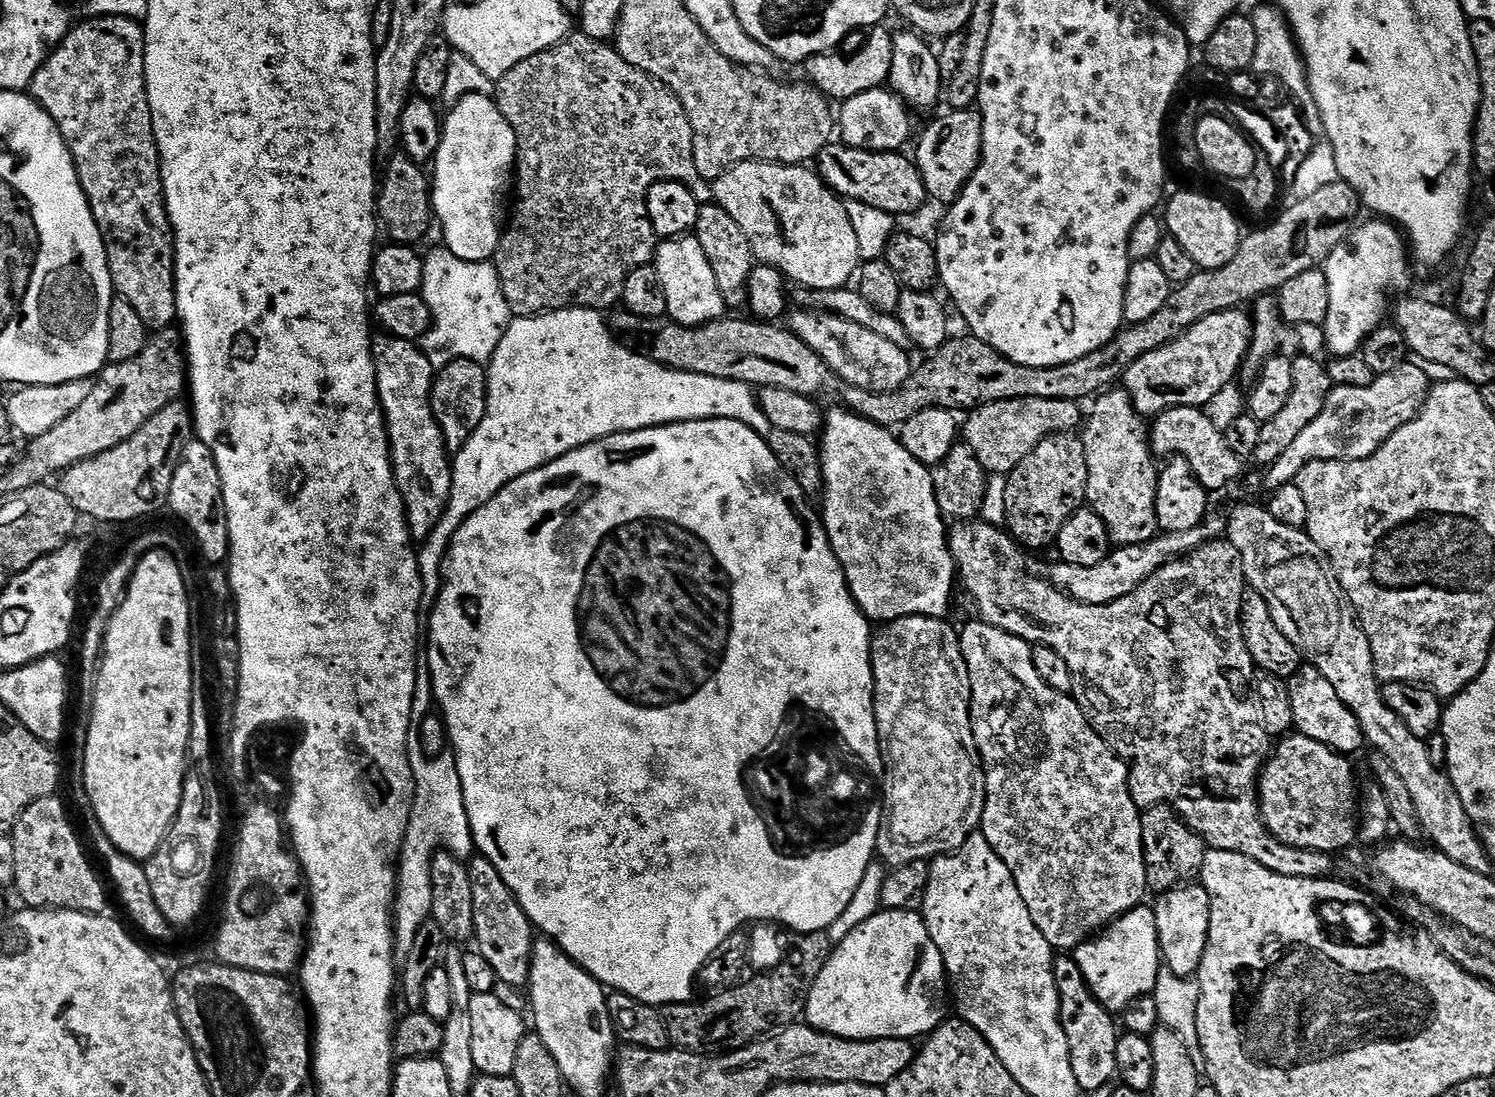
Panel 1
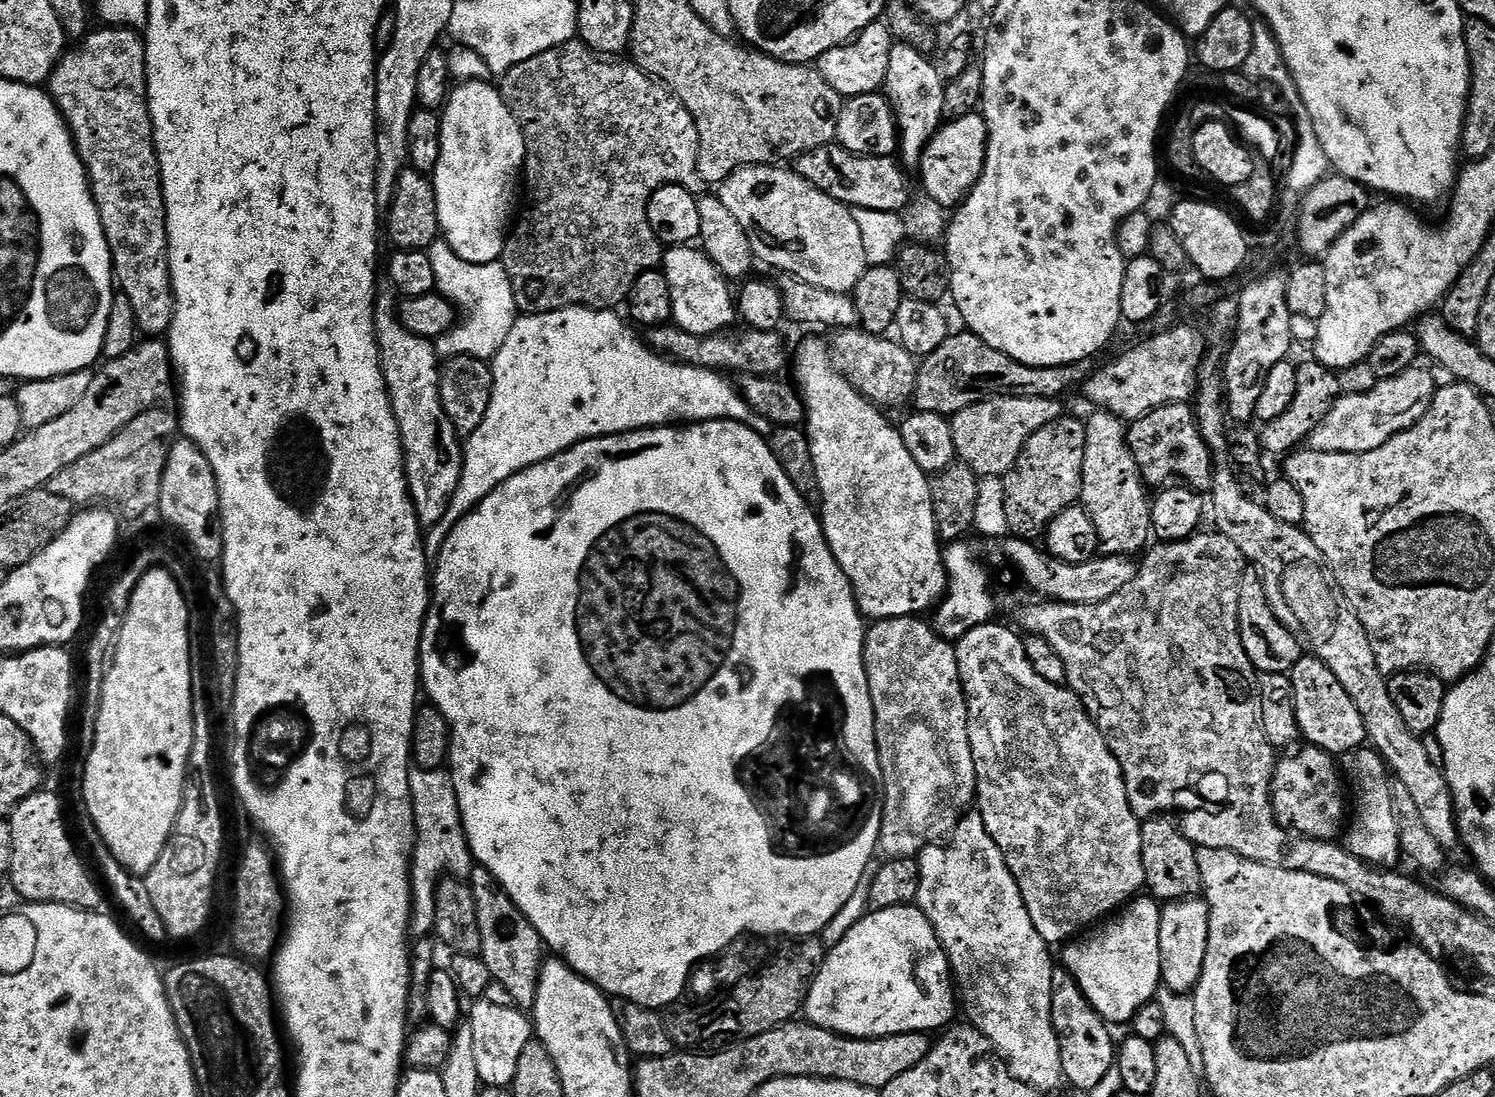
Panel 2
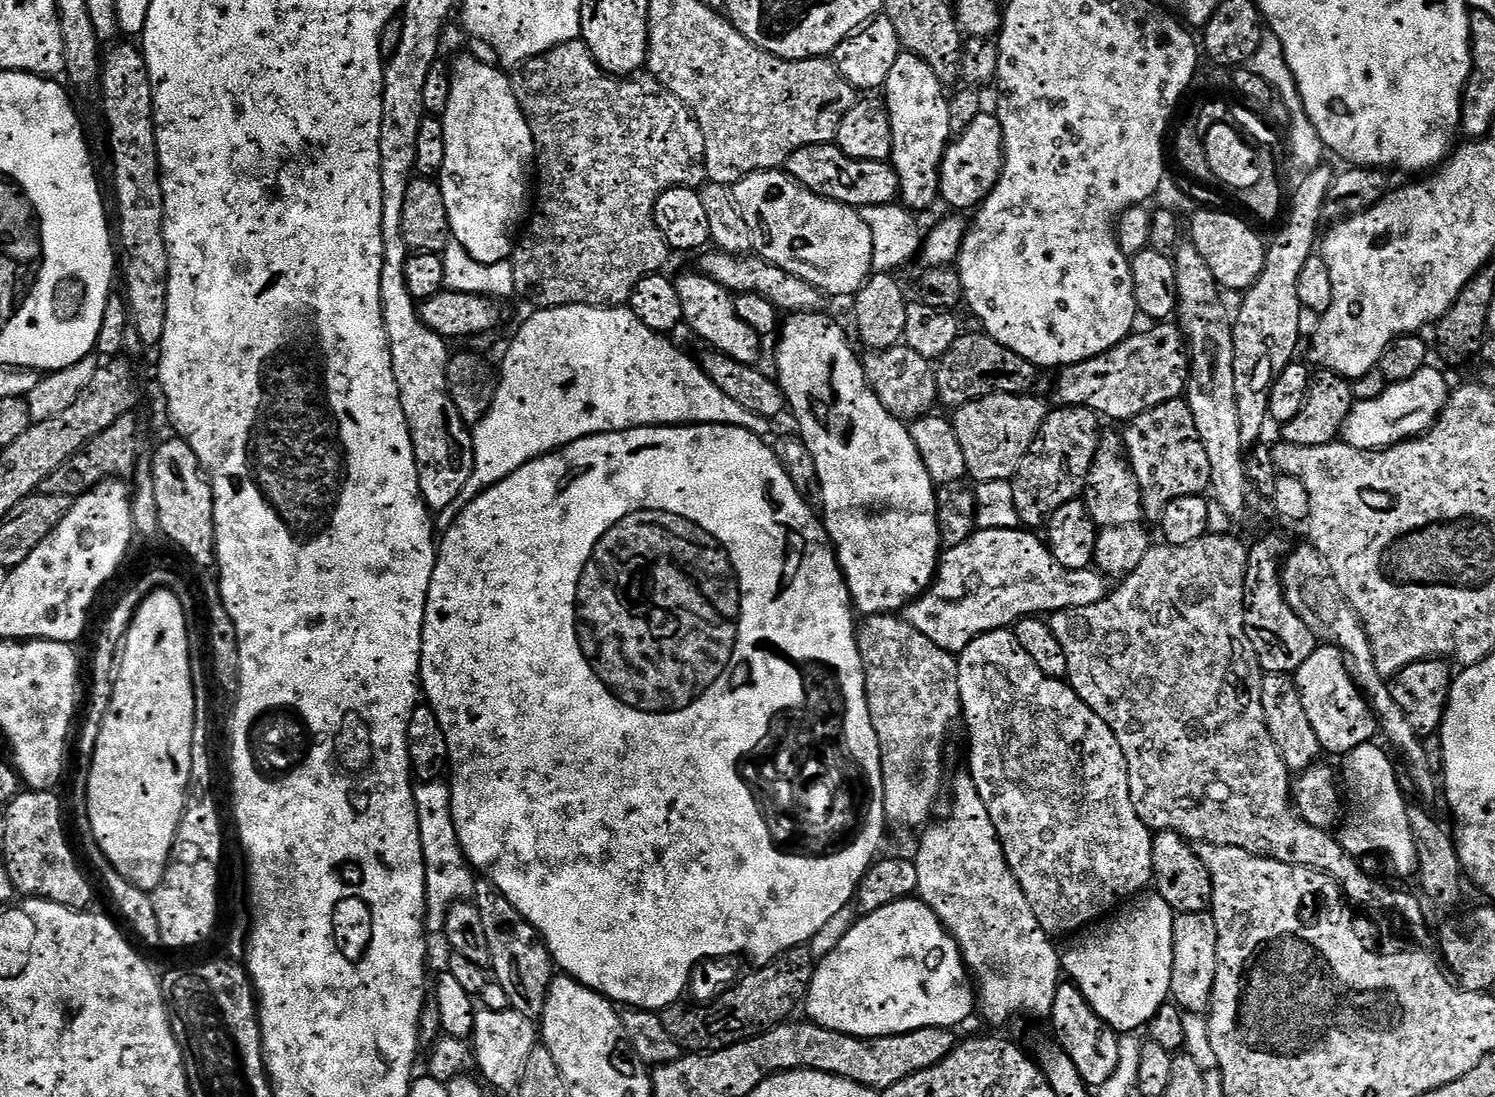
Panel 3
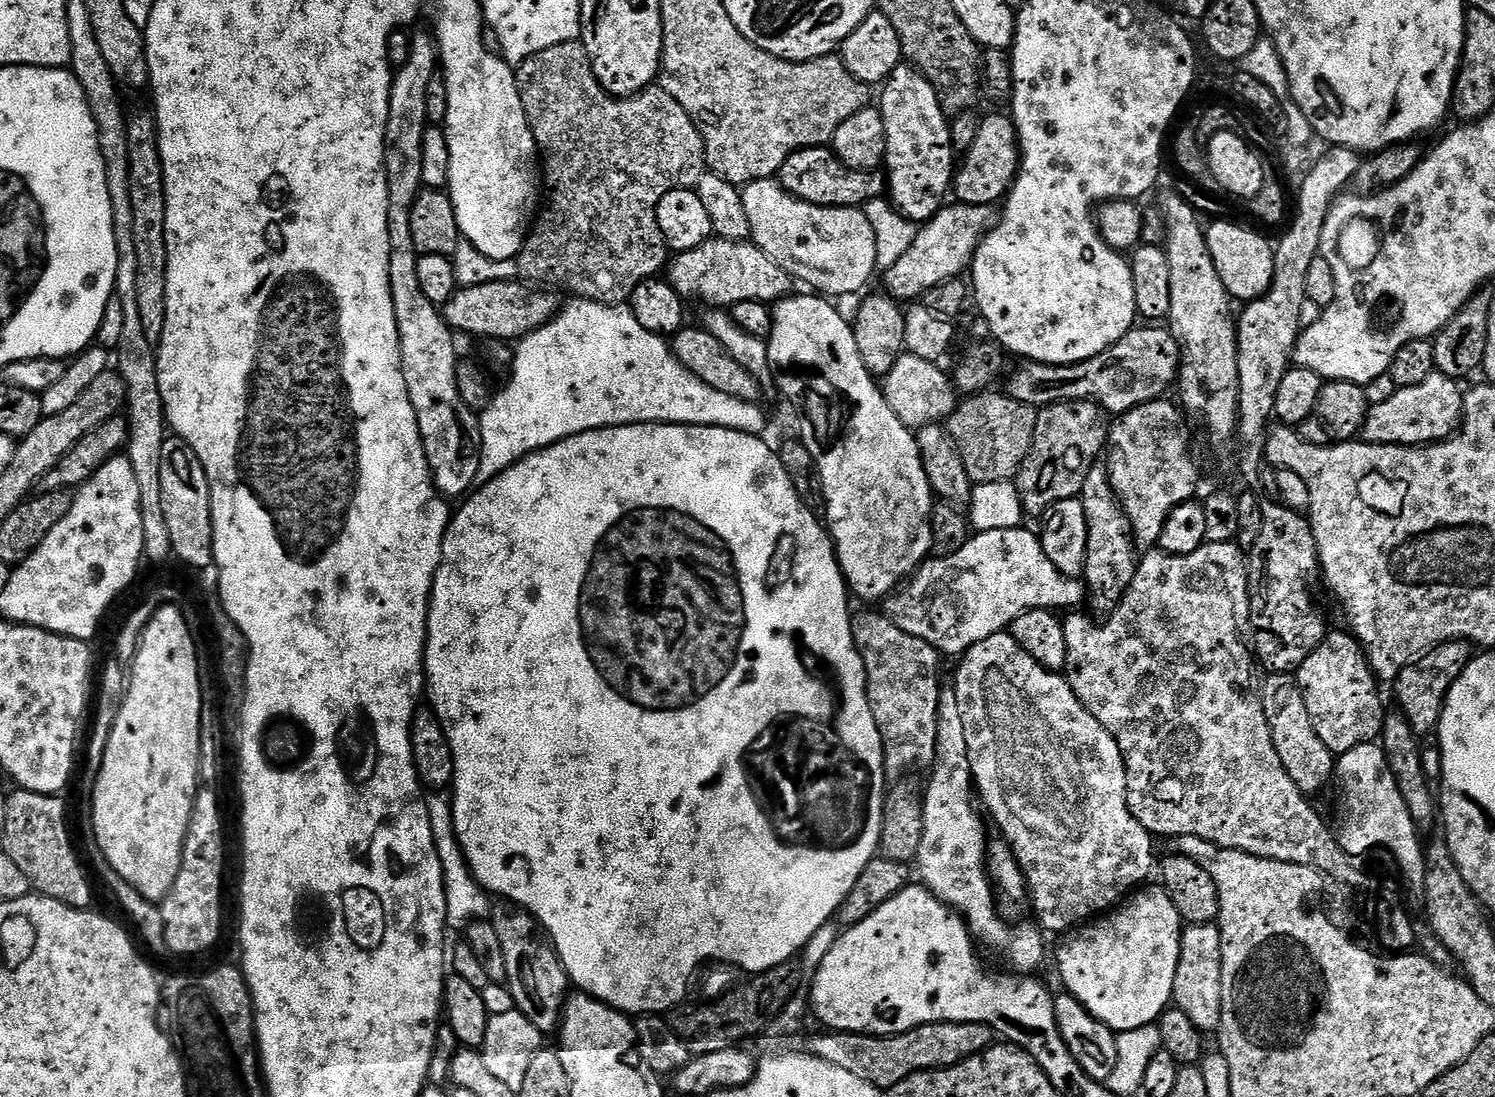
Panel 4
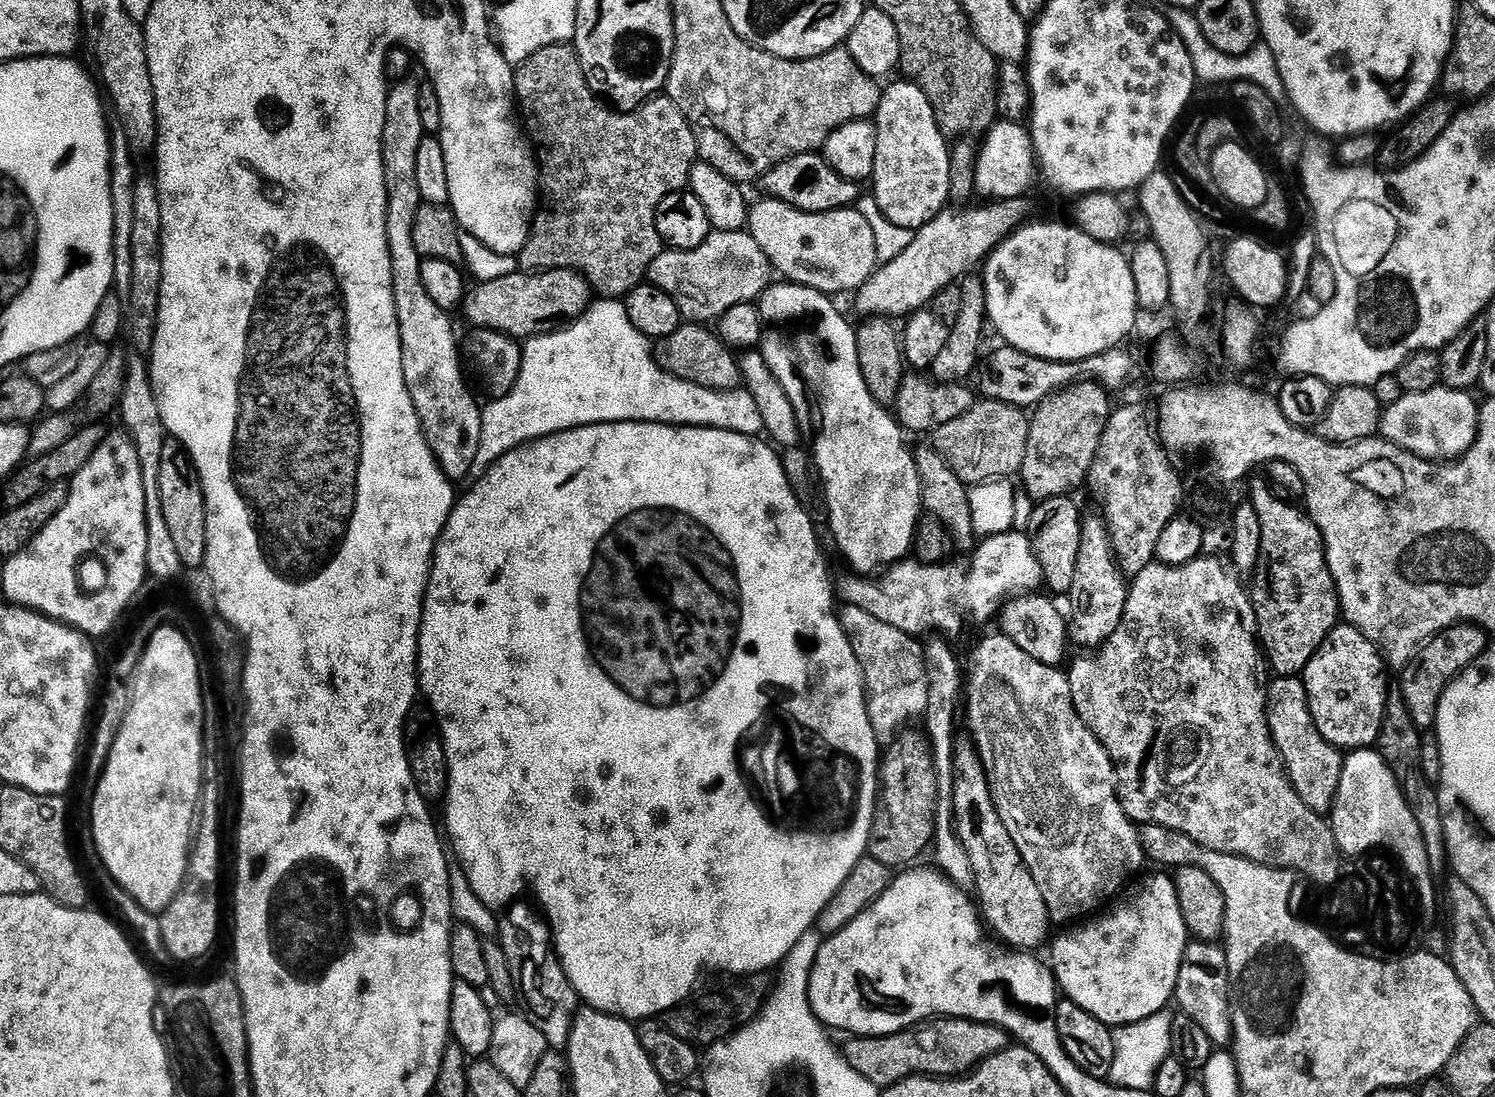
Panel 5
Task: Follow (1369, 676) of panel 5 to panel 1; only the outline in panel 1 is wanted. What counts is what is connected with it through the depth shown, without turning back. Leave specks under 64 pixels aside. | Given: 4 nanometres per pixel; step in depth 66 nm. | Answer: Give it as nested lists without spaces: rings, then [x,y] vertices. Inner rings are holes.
[[[1302,666],[1288,680],[1288,693],[1292,707],[1292,723],[1295,731],[1306,738],[1314,738],[1314,742],[1322,742],[1335,752],[1353,754],[1360,747],[1365,747],[1364,732],[1360,728],[1358,718],[1338,698],[1338,690],[1326,682],[1326,678],[1318,669]]]

